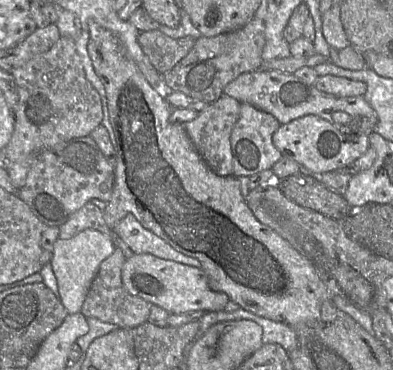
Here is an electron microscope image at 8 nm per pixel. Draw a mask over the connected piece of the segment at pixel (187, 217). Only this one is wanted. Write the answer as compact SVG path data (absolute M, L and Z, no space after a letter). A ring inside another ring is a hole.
M94 21L90 22L89 32L88 53L94 70L98 77L100 77L106 91L110 122L116 141L117 160L114 166L113 191L111 199L103 211L107 226L113 230L119 221L128 213L131 213L145 229L163 239L173 249L186 256L197 259L200 263L200 269L207 277L209 288L214 292L225 293L229 301L236 303L241 309L275 322L285 323L292 328L300 324L316 322L320 317L321 305L329 300L329 295L326 286L317 275L312 264L279 234L256 219L242 196L239 179L235 176L221 177L215 174L196 150L183 124L170 122L169 118L174 108L167 102L165 94L158 92L146 80L138 65L125 56L118 36Z

